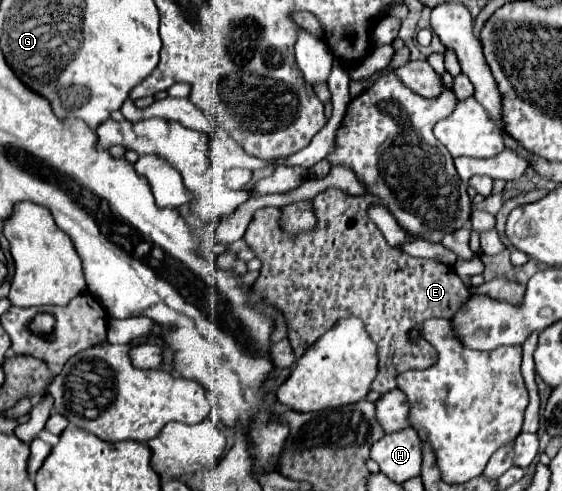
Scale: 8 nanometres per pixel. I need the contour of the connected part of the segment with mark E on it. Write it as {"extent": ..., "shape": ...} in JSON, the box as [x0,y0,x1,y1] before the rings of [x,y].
{"extent":[245,188,469,394],"shape":[[[327,188],[313,198],[315,208],[315,232],[303,232],[303,236],[287,236],[279,224],[279,208],[259,208],[245,232],[245,242],[255,250],[261,260],[261,272],[255,282],[255,294],[273,304],[289,324],[289,340],[295,356],[303,356],[303,352],[335,324],[339,318],[357,316],[365,322],[365,330],[371,340],[379,348],[379,372],[371,390],[381,394],[397,388],[397,376],[405,370],[423,370],[435,364],[435,348],[427,344],[423,338],[413,340],[409,330],[429,318],[451,318],[459,306],[467,300],[469,290],[461,282],[461,278],[453,272],[453,268],[427,258],[409,256],[397,248],[391,248],[381,230],[369,218],[367,208],[371,204],[383,204],[377,196],[351,196],[339,188]]]}

